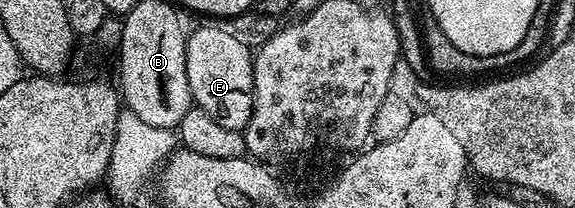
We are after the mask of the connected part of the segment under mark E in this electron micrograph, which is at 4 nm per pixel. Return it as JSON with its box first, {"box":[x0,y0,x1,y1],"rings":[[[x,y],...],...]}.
{"box":[186,26,254,131],"rings":[[[220,26],[200,27],[186,39],[186,77],[192,102],[225,129],[243,131],[254,105],[253,52]]]}

